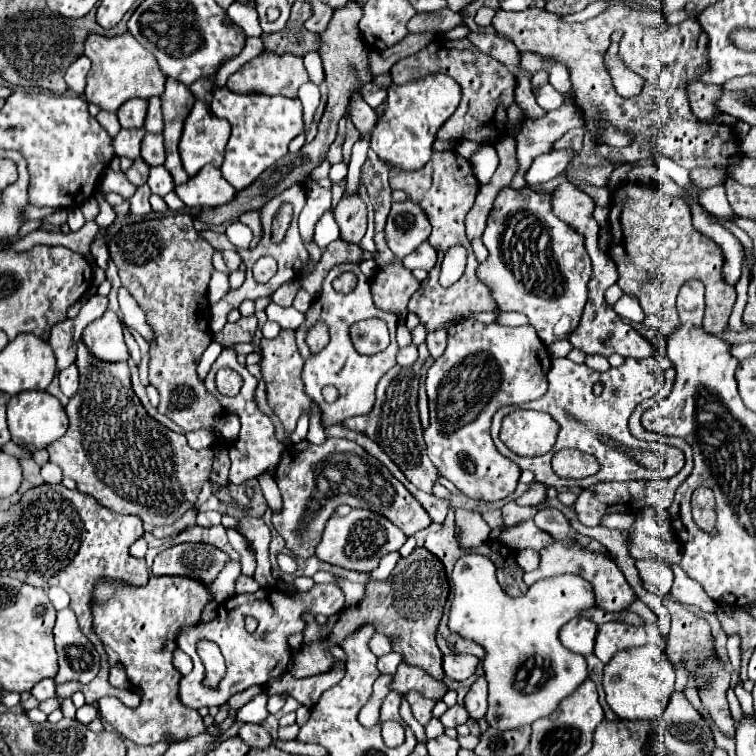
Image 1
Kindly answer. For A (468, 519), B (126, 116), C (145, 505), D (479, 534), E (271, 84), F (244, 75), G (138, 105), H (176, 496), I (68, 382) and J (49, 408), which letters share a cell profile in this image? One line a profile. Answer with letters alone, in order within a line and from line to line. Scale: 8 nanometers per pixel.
A D
B G
C H
E F
I
J

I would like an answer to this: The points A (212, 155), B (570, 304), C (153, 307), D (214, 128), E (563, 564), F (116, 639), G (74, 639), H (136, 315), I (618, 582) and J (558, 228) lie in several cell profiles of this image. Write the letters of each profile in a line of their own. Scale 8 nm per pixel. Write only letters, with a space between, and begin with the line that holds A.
A D
B J
C
E I
F
G
H

